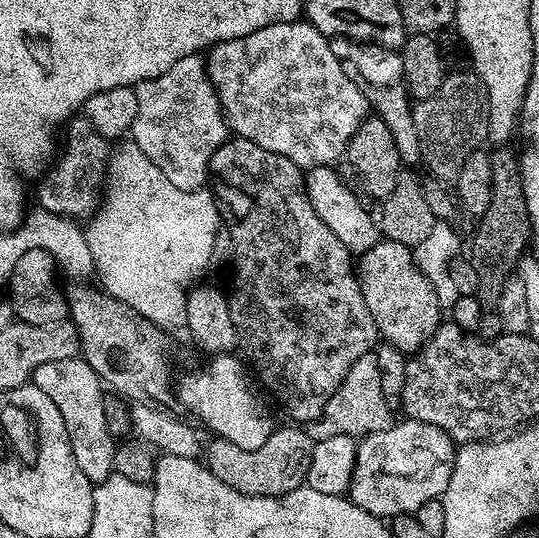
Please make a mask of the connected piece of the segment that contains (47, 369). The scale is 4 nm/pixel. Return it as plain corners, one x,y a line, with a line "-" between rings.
80,356
41,364
34,372
33,384
41,388
53,404
57,404
65,420
65,432
69,432
69,444
73,448
73,457
77,459
77,468
81,468
93,484
110,478
114,471
117,439
110,434
105,422
105,383
99,374
93,372
93,368

